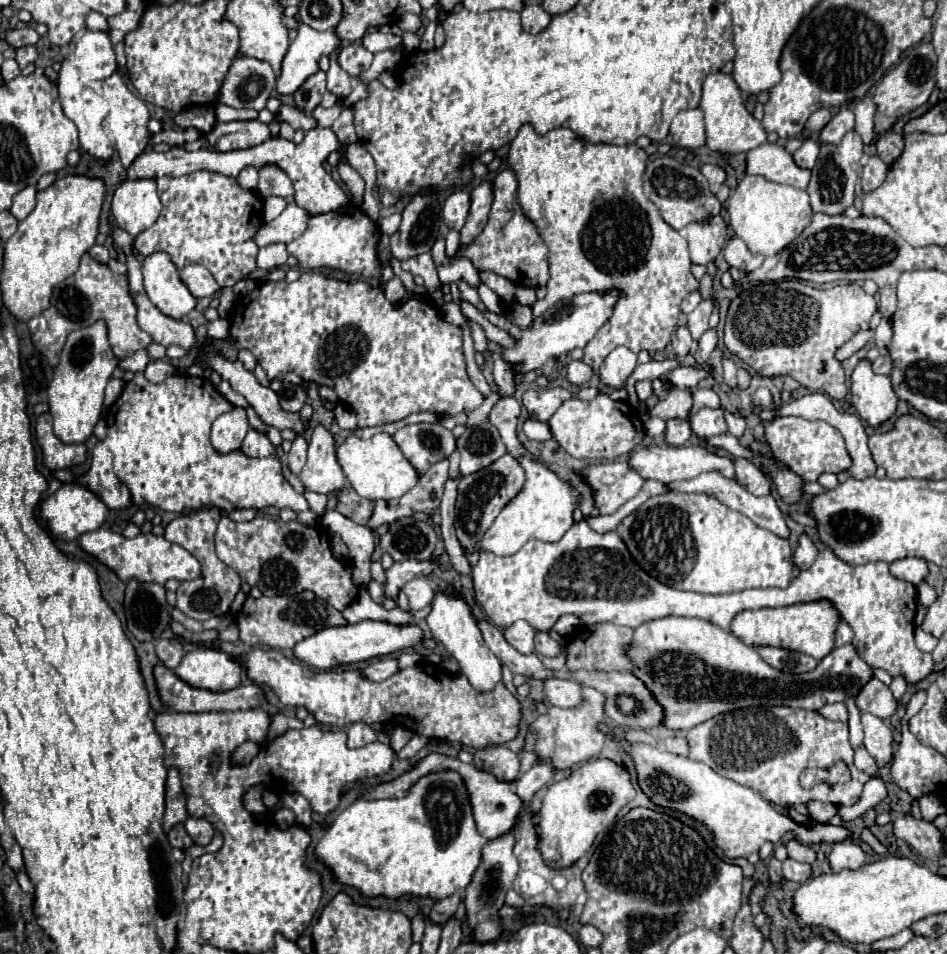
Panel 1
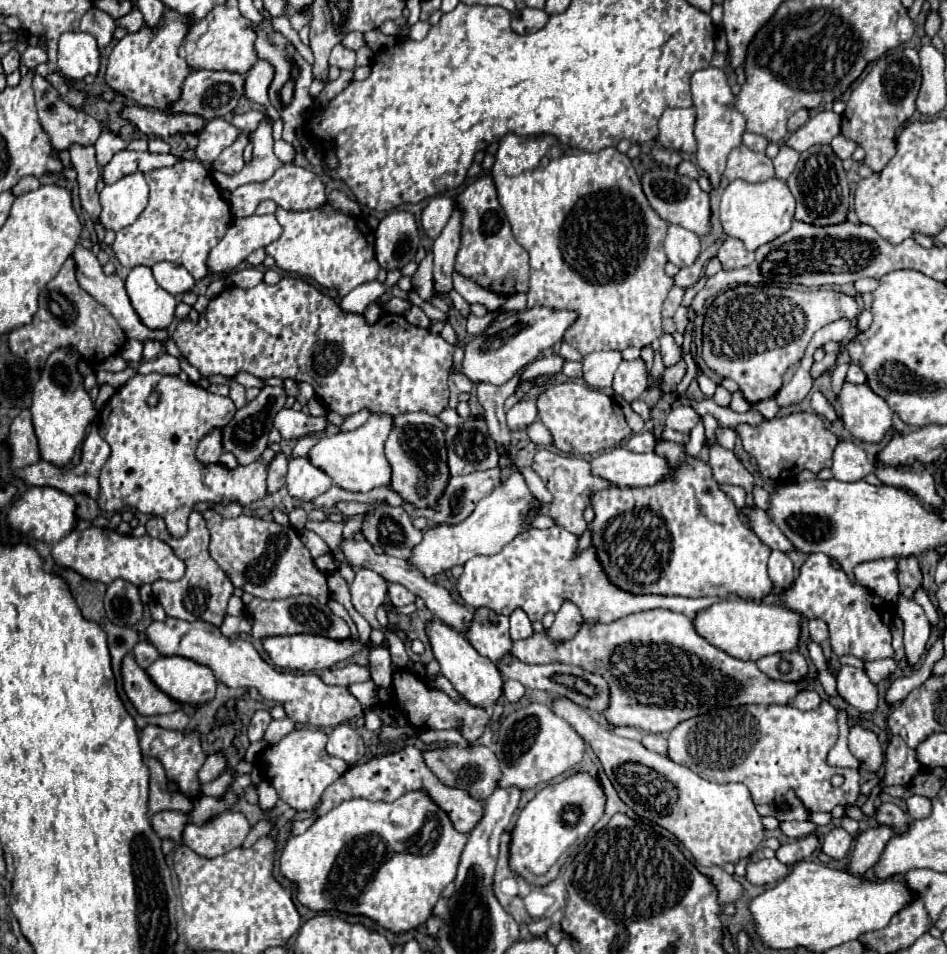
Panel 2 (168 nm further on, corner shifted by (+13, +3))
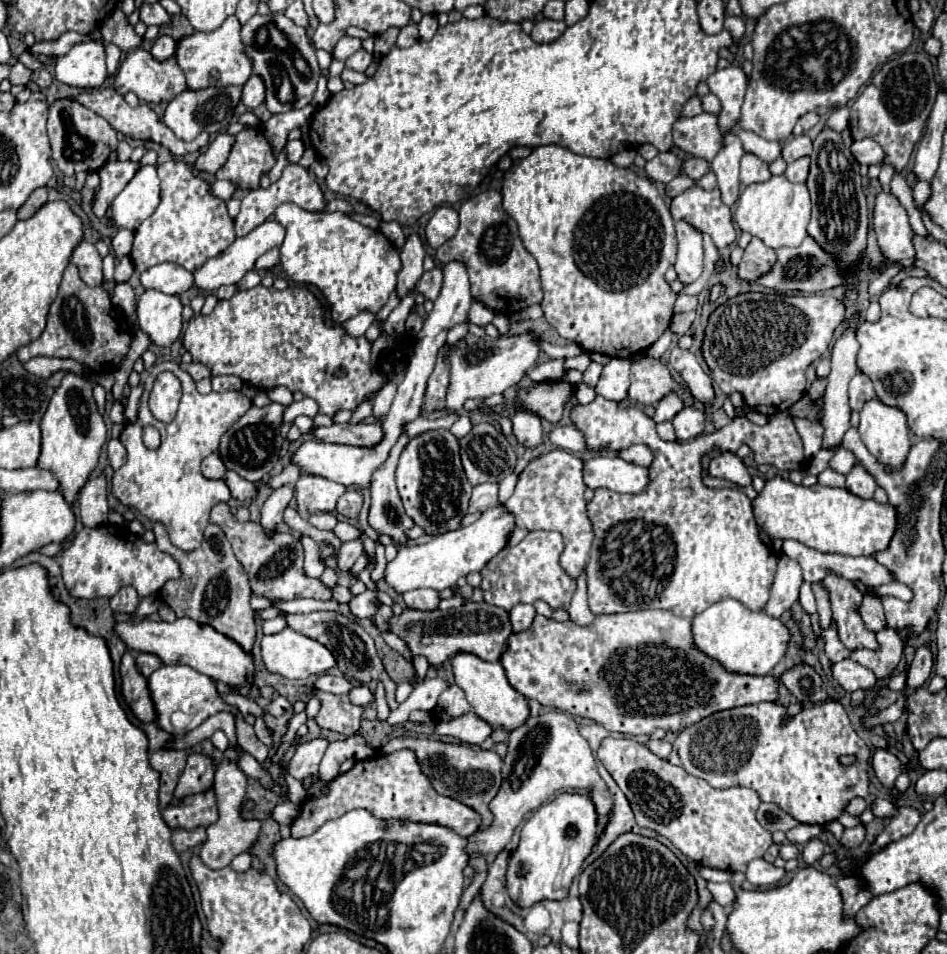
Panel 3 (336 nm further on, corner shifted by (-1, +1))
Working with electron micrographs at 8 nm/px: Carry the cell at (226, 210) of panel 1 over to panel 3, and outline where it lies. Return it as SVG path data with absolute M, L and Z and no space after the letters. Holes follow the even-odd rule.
M184 161L162 163L158 167L158 177L160 205L136 229L130 259L140 273L164 261L182 265L188 271L196 271L204 261L216 257L234 243L234 221L228 217L226 203L212 197L208 193L210 185Z

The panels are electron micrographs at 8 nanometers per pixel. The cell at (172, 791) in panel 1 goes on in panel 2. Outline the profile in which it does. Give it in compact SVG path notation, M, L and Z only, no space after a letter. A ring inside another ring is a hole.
M146 757L144 763L150 769L150 805L148 805L148 817L154 817L160 811L180 811L190 813L192 801L184 797L182 793L172 793L168 789L168 779L164 773L164 767L158 759Z

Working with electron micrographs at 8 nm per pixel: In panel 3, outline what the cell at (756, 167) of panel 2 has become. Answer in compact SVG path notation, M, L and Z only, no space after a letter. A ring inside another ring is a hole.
M746 153L740 161L740 183L742 185L752 185L760 181L768 181L772 175L768 171L768 165L762 163L756 155Z

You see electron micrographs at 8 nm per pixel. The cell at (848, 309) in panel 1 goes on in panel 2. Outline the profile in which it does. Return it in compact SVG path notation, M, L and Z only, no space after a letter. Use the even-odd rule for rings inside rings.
M738 285L718 295L706 311L702 359L718 375L734 379L742 395L756 403L776 395L782 385L782 373L800 361L818 329L838 319L854 321L858 313L856 297L828 287L798 291Z

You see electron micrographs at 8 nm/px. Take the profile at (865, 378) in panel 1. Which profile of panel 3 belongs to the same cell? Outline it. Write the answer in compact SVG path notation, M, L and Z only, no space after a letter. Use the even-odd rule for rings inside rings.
M878 399L868 401L864 405L864 409L860 411L858 433L860 433L866 449L886 467L886 471L900 471L904 467L906 455L910 451L910 431L906 425L906 415L900 409L888 407Z

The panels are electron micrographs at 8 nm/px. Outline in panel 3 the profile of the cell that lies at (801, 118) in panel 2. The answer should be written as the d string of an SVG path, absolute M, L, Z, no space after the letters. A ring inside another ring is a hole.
M806 113L806 115L802 115L802 119L798 119L798 123L794 125L792 135L794 135L794 137L804 135L804 133L810 131L816 123L818 123L818 113Z

